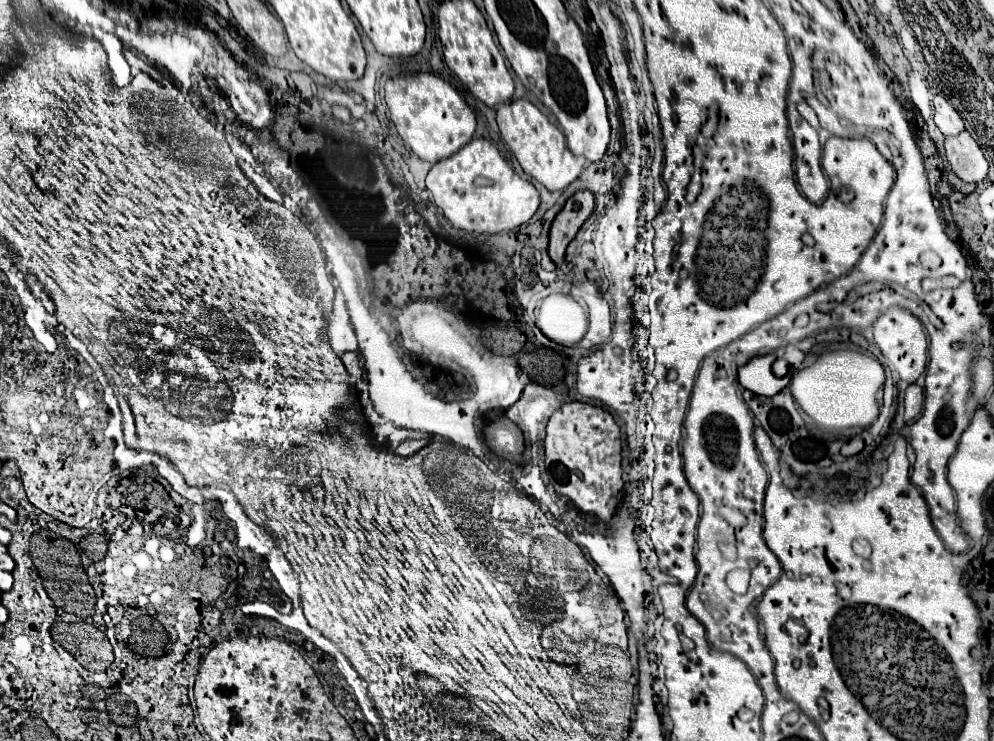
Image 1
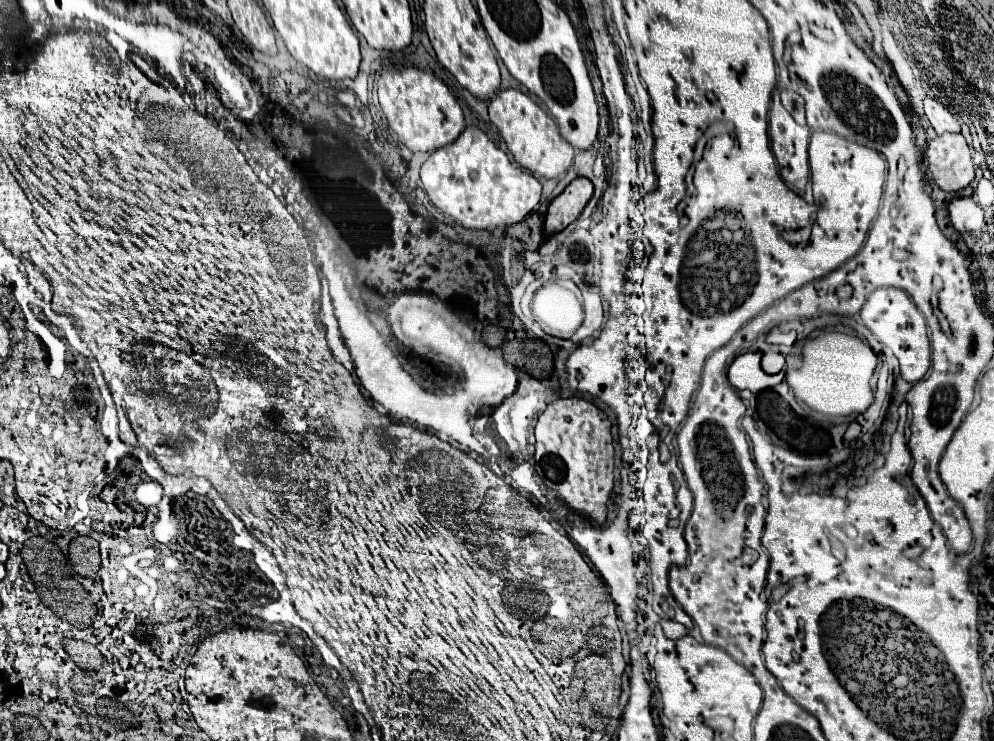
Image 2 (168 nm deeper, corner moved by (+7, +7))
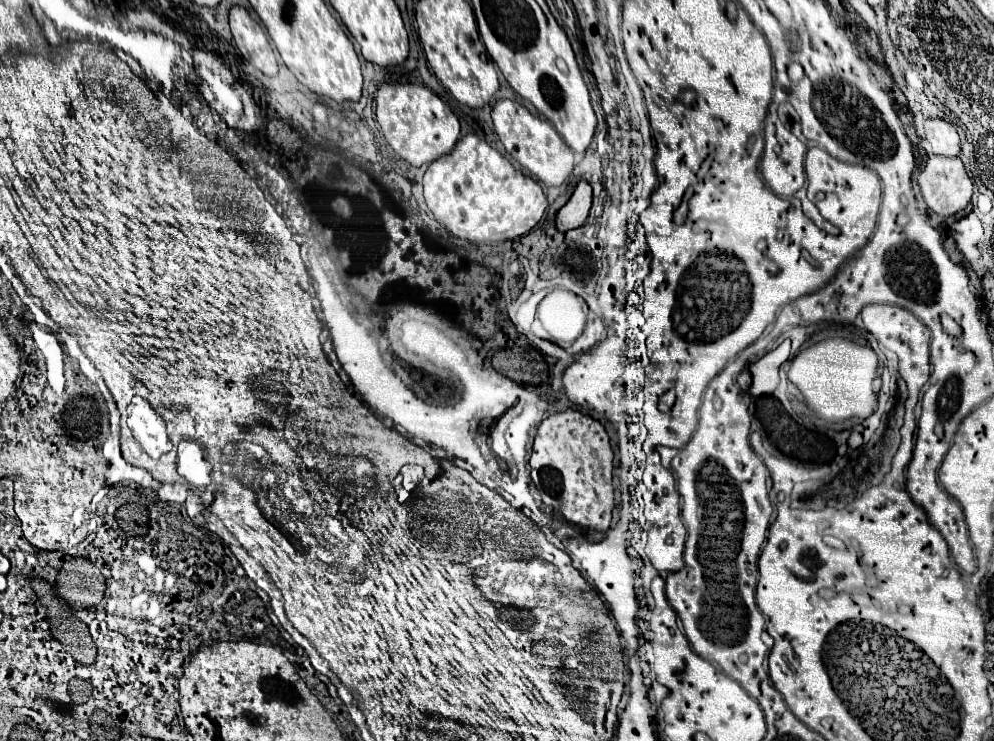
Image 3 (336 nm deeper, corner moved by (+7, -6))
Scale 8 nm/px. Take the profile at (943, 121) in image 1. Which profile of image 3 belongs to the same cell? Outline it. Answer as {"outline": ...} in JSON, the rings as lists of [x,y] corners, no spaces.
{"outline":[[[943,119],[925,121],[925,139],[935,155],[945,155],[945,157],[959,155],[959,135],[955,127]]]}

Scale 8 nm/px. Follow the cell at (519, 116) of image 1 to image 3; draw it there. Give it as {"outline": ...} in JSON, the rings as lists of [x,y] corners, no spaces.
{"outline":[[[511,99],[497,101],[491,111],[491,117],[493,117],[495,133],[499,135],[507,153],[523,169],[527,169],[535,179],[539,179],[547,187],[559,187],[569,179],[573,165],[575,165],[575,155],[549,121],[545,121],[537,115],[531,115],[523,105],[519,105],[517,101],[511,101]]]}

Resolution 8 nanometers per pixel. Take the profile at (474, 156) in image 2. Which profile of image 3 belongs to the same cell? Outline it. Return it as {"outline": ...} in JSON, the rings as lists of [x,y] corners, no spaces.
{"outline":[[[465,135],[455,149],[429,165],[423,177],[425,201],[435,219],[469,243],[495,243],[527,235],[543,217],[547,197],[541,185],[517,171],[477,135]]]}

